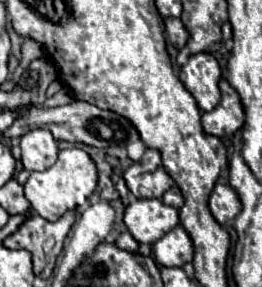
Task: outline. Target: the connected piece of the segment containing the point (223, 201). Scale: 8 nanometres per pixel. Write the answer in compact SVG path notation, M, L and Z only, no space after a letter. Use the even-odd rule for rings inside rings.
M218 178L216 186L210 194L210 210L212 210L212 216L222 226L232 222L240 214L242 204L240 204L240 198L238 198L236 190L228 184L228 178Z

